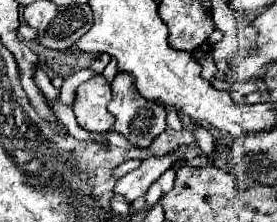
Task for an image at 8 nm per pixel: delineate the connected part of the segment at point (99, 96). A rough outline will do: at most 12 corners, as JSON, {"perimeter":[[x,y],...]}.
{"perimeter":[[104,75],[78,87],[74,113],[82,129],[114,125]]}

